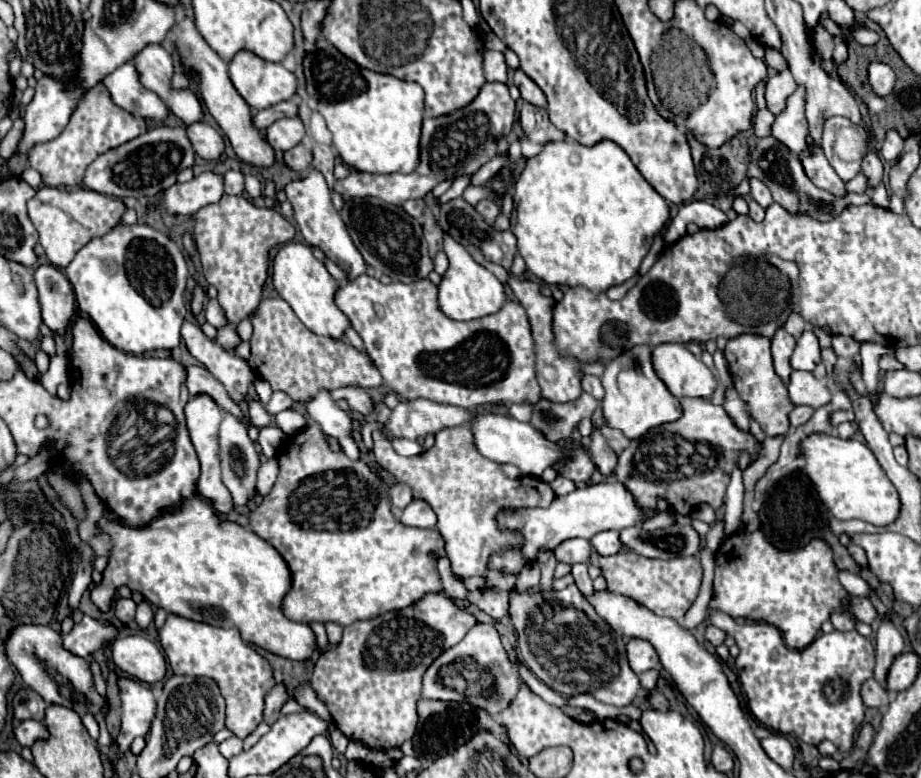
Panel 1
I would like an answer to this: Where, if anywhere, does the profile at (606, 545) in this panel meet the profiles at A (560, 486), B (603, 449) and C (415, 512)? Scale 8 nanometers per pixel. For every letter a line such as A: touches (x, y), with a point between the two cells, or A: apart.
A: apart
B: apart
C: apart

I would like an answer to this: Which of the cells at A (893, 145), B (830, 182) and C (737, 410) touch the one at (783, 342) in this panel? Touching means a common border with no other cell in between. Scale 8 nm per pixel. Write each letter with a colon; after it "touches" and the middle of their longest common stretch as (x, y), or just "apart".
A: apart
B: apart
C: apart

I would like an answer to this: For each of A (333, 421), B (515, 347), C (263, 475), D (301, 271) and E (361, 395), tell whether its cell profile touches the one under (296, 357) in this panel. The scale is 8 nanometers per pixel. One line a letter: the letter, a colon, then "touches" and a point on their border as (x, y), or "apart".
A: touches (316, 393)
B: touches (376, 367)
C: apart
D: touches (304, 324)
E: touches (352, 384)

